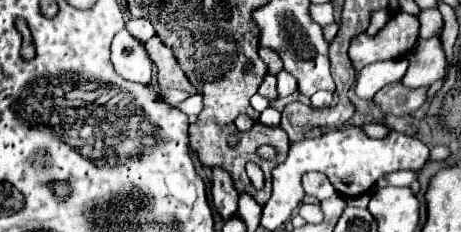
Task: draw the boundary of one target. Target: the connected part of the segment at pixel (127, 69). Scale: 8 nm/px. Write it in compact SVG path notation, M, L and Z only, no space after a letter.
M127 30L115 34L111 44L111 60L119 76L131 82L151 82L153 62L149 60L143 44L139 44L139 40L135 40Z

